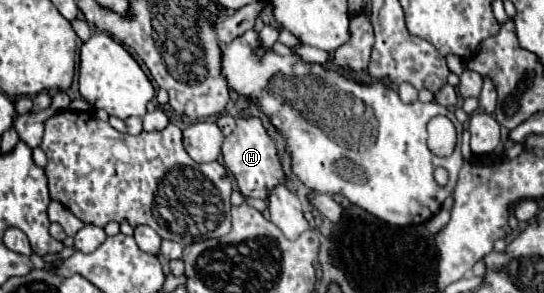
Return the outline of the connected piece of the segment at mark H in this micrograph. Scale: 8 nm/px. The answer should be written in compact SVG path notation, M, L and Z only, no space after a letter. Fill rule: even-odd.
M256 116L248 118L236 118L236 130L226 136L222 144L222 156L224 166L234 174L238 182L238 190L244 198L268 198L272 188L278 184L286 184L286 174L280 164L280 156L276 152L276 142L270 138L266 128L262 126L262 120Z

